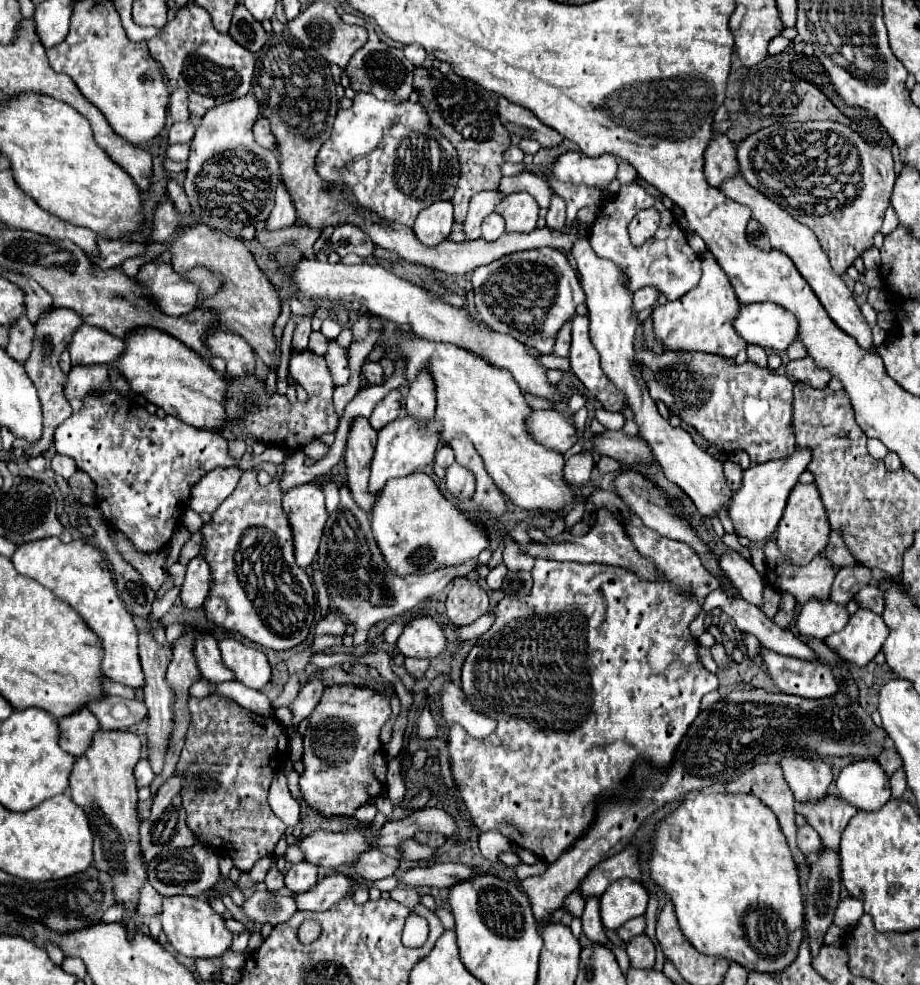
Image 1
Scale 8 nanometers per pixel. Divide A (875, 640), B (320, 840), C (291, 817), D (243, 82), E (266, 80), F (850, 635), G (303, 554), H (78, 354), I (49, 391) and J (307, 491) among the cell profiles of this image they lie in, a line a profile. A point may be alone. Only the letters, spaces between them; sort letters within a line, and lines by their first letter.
A F
B
C
D
E
G J
H
I

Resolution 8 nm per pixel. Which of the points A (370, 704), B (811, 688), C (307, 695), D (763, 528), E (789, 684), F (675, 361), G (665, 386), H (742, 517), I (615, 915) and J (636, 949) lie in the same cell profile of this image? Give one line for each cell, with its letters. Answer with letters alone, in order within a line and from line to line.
A
B E
C
D H
F G
I
J

